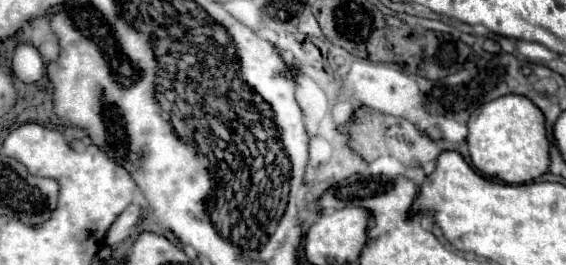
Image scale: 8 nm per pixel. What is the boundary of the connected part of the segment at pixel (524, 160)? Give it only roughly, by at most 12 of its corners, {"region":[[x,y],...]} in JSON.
{"region":[[524,95],[468,119],[478,171],[530,183],[550,165],[544,115]]}

